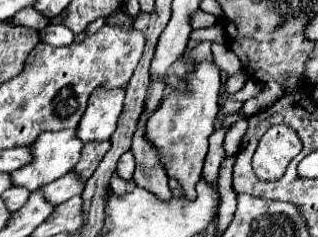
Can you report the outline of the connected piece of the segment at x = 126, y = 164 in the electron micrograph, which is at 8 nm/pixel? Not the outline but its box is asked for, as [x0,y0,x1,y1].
[118,150,136,182]

